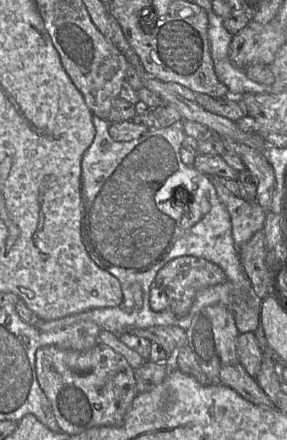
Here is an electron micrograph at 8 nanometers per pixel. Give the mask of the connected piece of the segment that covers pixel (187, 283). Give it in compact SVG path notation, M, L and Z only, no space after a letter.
M182 256L158 271L154 285L167 295L170 310L177 316L185 316L198 292L226 281L227 277L218 265L204 258Z

